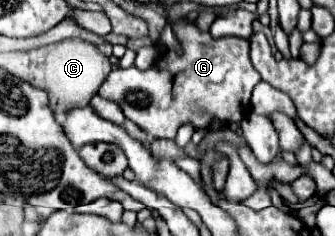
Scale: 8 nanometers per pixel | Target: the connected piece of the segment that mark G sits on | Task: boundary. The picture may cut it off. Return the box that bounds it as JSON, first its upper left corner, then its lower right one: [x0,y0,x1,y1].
[99,16,261,138]

